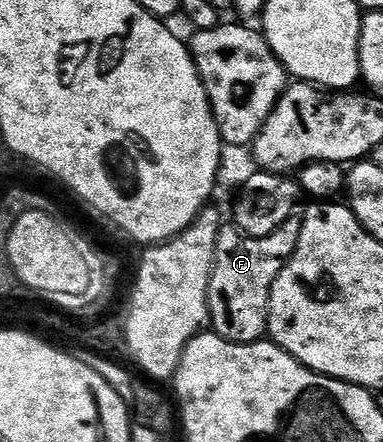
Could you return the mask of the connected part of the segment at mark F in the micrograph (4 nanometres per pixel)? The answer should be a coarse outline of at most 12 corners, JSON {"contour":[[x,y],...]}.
{"contour":[[302,218],[258,239],[220,226],[207,294],[214,334],[268,334],[273,281]]}

